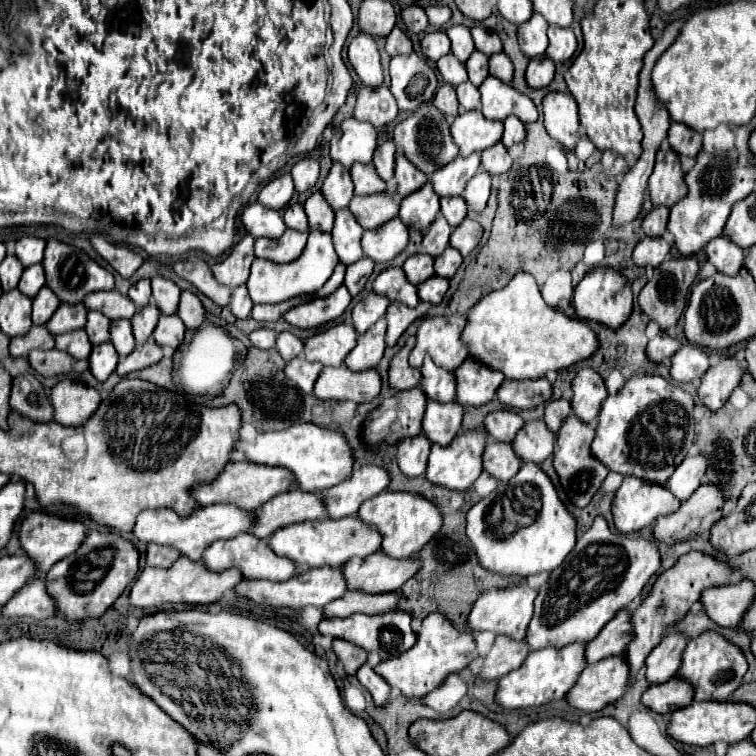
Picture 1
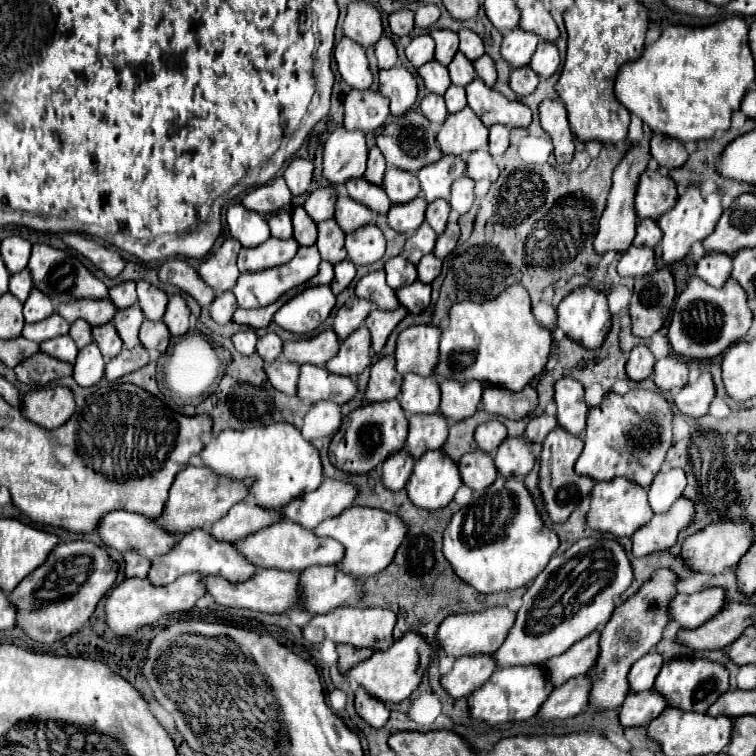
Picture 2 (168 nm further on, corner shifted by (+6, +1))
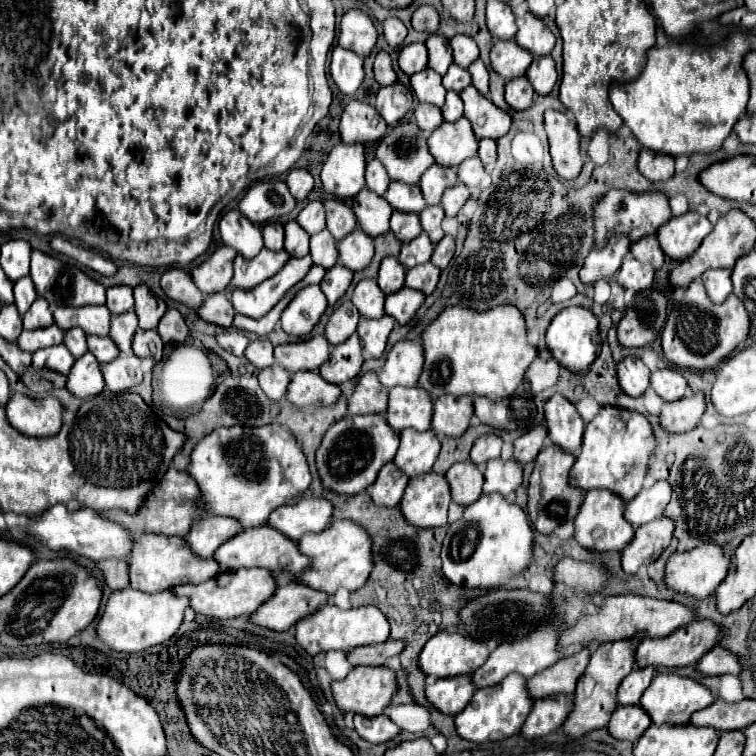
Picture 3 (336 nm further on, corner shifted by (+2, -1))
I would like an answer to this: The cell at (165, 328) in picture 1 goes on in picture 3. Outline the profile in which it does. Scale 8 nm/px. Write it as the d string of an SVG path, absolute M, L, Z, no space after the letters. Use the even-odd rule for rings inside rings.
M138 329L136 335L134 335L132 347L134 347L134 353L138 357L154 357L158 361L162 357L164 343L162 343L162 339L160 339L156 329L148 329L148 331Z

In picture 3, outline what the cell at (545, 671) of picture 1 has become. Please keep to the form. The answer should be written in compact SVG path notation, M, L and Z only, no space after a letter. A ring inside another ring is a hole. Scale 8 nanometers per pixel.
M508 675L508 679L504 679L504 683L498 683L496 687L484 687L476 691L468 707L456 715L456 731L460 737L474 743L486 743L510 737L520 731L528 713L532 711L532 705L534 699L528 693L526 679L522 675Z

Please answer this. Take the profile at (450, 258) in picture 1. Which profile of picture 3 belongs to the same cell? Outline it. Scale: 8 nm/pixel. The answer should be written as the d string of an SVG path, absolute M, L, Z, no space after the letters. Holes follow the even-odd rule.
M424 263L420 267L406 271L406 287L418 289L424 295L430 295L438 285L438 277L440 277L440 269L432 263Z

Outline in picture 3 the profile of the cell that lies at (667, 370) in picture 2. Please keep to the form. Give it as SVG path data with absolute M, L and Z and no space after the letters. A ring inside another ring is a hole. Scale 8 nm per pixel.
M658 369L652 373L652 389L664 399L664 401L676 401L684 397L688 389L686 377L678 369Z

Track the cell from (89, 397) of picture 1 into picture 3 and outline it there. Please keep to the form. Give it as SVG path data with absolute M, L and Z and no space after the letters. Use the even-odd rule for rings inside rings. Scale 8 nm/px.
M12 393L6 415L14 427L30 437L52 437L62 427L64 407L54 397L32 399L22 393Z

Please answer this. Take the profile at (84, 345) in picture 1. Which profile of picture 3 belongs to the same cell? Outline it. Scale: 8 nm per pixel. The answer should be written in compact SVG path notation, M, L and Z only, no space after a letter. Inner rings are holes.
M64 343L46 347L46 349L38 349L32 355L32 365L34 367L54 367L56 371L60 371L64 375L68 375L68 371L72 369L74 361L76 359L72 357L72 353L68 351L68 347Z

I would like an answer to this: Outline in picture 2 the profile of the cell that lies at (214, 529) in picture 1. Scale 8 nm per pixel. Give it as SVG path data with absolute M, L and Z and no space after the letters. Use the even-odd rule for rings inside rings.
M128 511L106 513L100 519L100 525L96 525L96 533L104 547L112 547L122 553L130 549L146 559L166 553L180 539L180 535L166 533L154 525L154 519Z

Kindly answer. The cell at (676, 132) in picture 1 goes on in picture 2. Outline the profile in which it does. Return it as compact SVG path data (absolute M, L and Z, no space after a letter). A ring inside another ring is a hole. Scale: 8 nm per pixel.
M654 133L650 139L650 157L658 161L658 167L674 169L686 163L688 153L684 145L680 145L678 141L672 141L660 133Z

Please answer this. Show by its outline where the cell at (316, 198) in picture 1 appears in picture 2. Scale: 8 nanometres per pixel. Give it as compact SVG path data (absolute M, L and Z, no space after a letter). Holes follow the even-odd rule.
M302 207L292 211L292 225L294 225L294 239L300 247L310 247L316 241L316 223L308 219L308 213Z

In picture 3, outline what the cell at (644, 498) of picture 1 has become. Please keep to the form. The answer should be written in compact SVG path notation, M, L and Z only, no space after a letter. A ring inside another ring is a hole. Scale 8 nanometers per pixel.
M604 489L588 491L584 505L576 515L576 533L574 533L576 541L590 551L624 549L634 539L634 527L626 521L624 511L626 511L626 501L620 499L620 495L614 495L612 491Z

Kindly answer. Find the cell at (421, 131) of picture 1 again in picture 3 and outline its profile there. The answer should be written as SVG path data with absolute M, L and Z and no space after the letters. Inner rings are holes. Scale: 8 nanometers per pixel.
M400 123L396 125L384 139L380 139L376 147L376 157L384 163L390 179L394 181L404 181L404 183L418 183L422 173L434 163L430 151L428 151L428 139L424 131L416 123Z

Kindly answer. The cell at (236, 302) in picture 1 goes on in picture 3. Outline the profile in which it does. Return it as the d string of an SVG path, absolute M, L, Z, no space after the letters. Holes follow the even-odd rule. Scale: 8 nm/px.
M226 293L222 295L208 295L202 303L202 307L198 309L198 315L204 321L210 321L214 325L220 325L224 329L232 327L232 319L234 319L234 307L230 303L230 299L226 297Z

